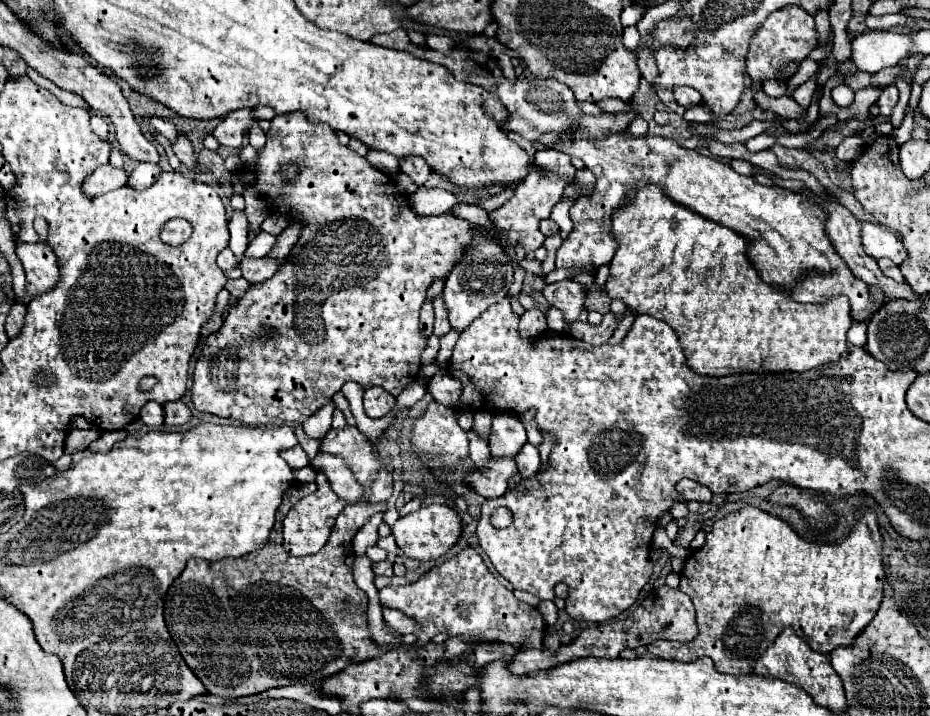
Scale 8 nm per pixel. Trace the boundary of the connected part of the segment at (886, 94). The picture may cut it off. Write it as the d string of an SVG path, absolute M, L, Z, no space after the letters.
M888 86L888 88L882 92L880 100L878 100L880 116L882 116L882 118L888 118L888 116L892 114L896 102L898 102L898 88L896 88L896 86Z

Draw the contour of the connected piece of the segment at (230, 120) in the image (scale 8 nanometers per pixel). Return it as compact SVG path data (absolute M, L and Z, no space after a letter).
M236 110L230 116L226 116L214 130L214 138L228 148L240 148L244 132L250 128L250 124L256 122L252 118L252 110Z

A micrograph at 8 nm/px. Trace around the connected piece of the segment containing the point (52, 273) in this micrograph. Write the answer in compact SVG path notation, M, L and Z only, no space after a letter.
M16 244L16 254L26 272L26 296L20 300L22 304L42 296L60 282L58 260L48 244Z

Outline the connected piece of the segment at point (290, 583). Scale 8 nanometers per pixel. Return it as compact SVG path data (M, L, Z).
M314 482L290 484L290 488L284 492L282 504L276 512L274 528L264 548L234 560L190 560L166 594L164 618L172 640L176 642L190 670L202 680L202 684L212 696L228 700L258 694L268 688L320 682L332 674L342 672L350 662L364 662L380 656L386 650L398 648L398 644L378 646L374 640L370 642L366 618L368 596L356 586L352 576L352 538L370 520L370 516L386 510L386 502L348 504L338 516L326 546L318 554L290 556L282 548L282 520L298 500L302 500L314 490Z

